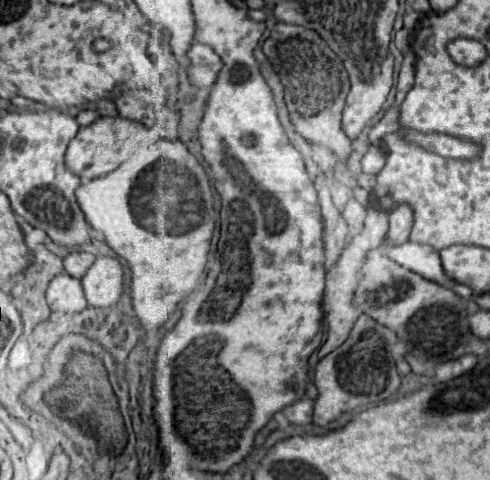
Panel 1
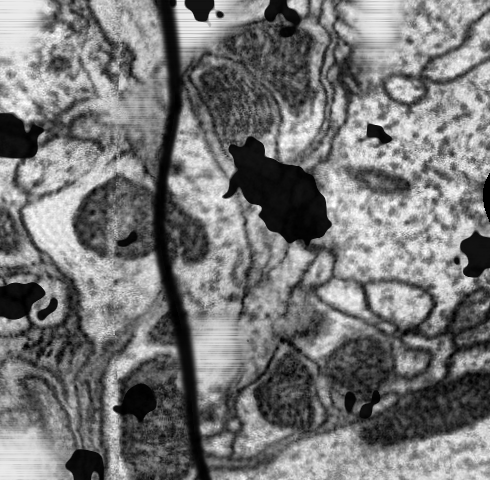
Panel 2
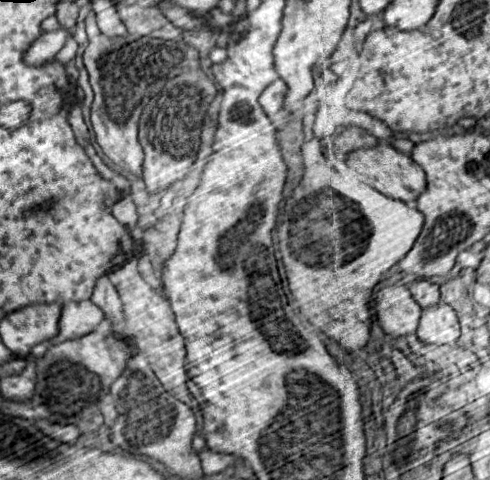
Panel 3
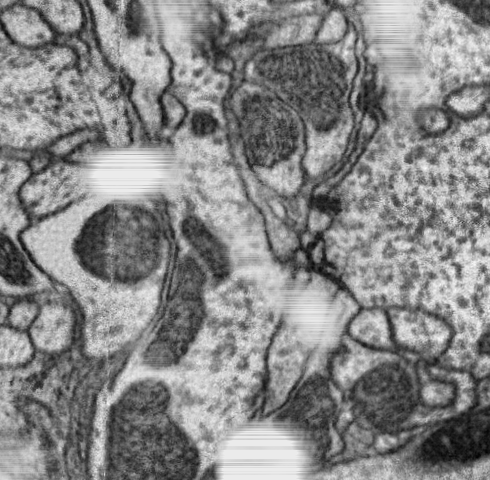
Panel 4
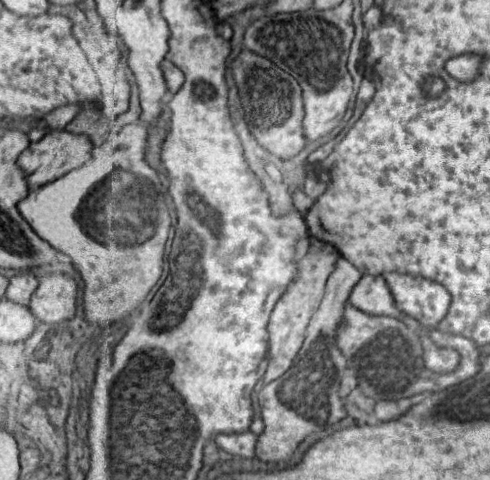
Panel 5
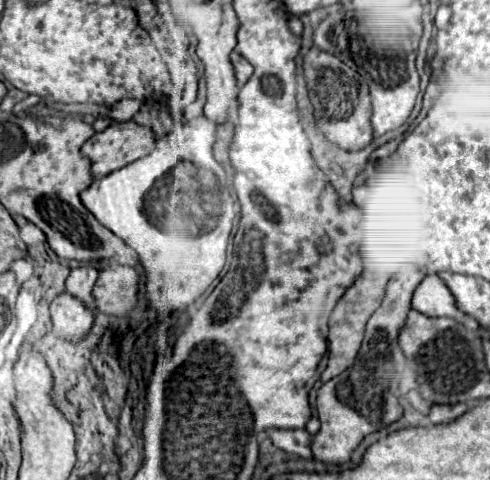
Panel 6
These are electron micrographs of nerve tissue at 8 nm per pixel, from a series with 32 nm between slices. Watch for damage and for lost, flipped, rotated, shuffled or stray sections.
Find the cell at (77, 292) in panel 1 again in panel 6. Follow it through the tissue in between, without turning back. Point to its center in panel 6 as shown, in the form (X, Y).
(71, 319)

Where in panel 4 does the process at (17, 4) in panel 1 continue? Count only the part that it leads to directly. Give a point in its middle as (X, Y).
(17, 97)

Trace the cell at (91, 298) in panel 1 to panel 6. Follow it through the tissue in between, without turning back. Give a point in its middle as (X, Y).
(116, 294)

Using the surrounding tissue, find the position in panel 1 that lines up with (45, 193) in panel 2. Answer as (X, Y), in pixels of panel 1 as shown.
(95, 175)

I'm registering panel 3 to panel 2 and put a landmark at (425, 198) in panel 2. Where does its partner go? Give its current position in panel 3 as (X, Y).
(0, 224)

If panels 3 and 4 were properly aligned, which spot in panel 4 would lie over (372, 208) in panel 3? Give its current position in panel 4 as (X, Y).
(73, 223)

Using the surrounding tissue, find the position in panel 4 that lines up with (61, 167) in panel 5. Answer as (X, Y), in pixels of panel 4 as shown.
(63, 199)

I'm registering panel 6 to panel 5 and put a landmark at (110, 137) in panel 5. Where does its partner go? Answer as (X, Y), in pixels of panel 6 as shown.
(175, 128)

